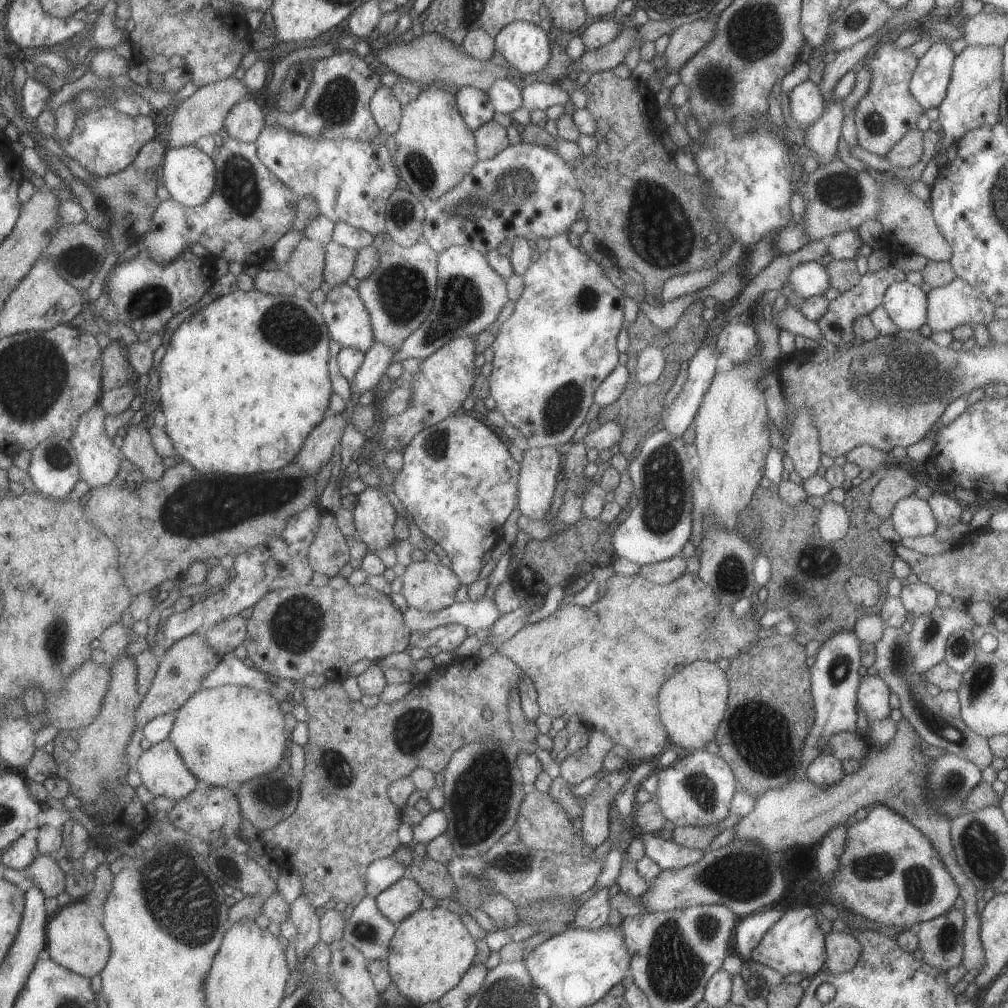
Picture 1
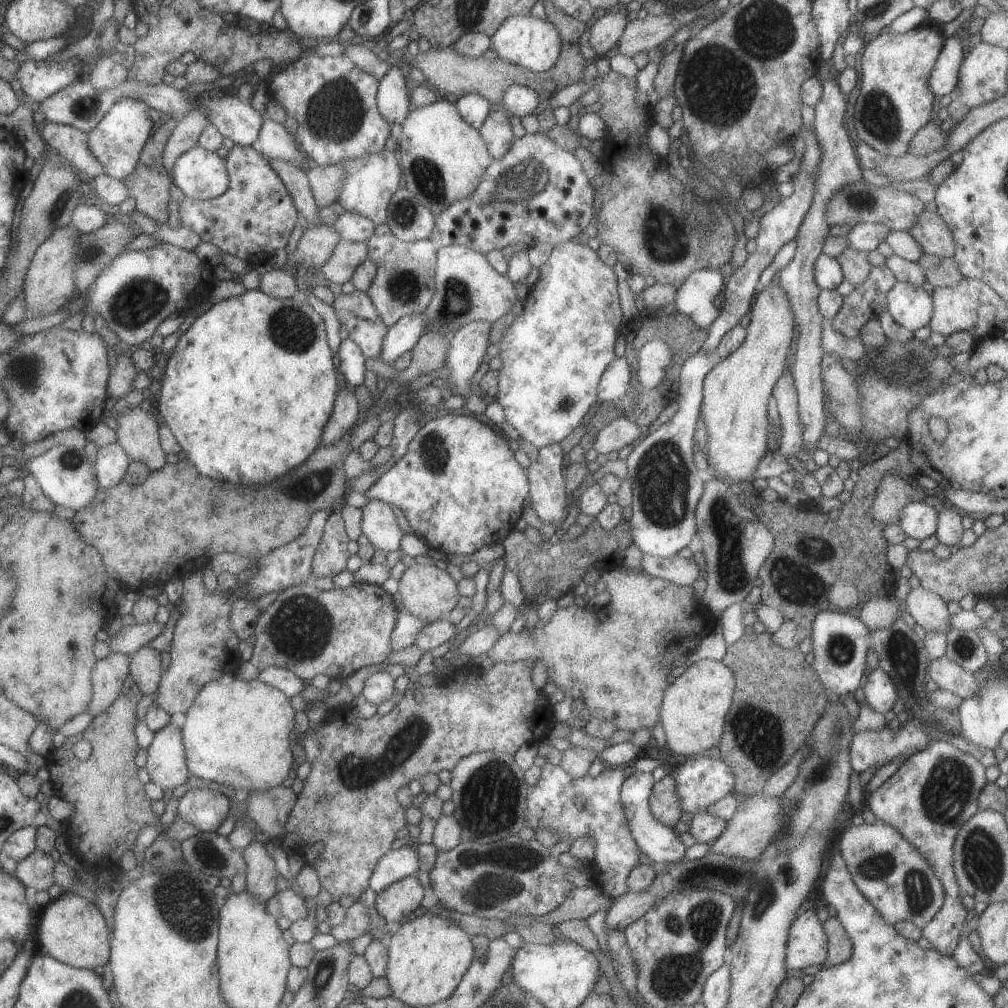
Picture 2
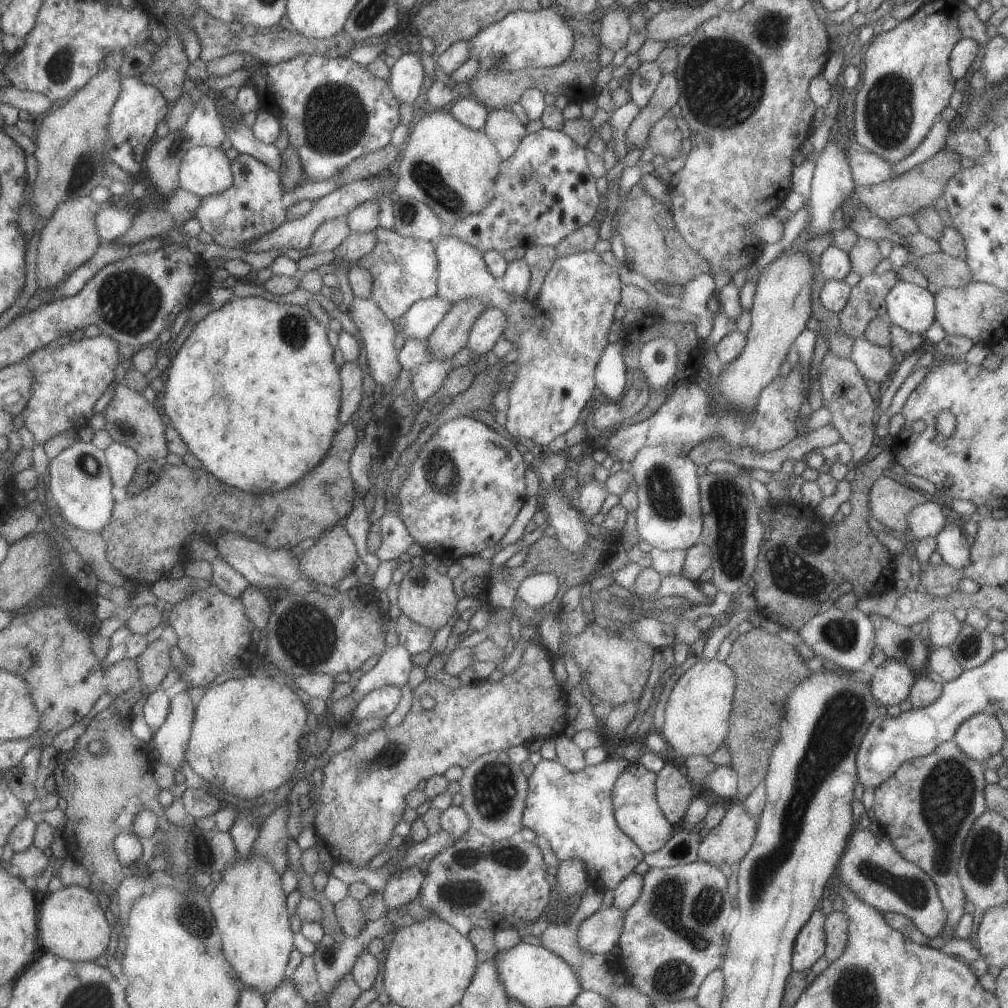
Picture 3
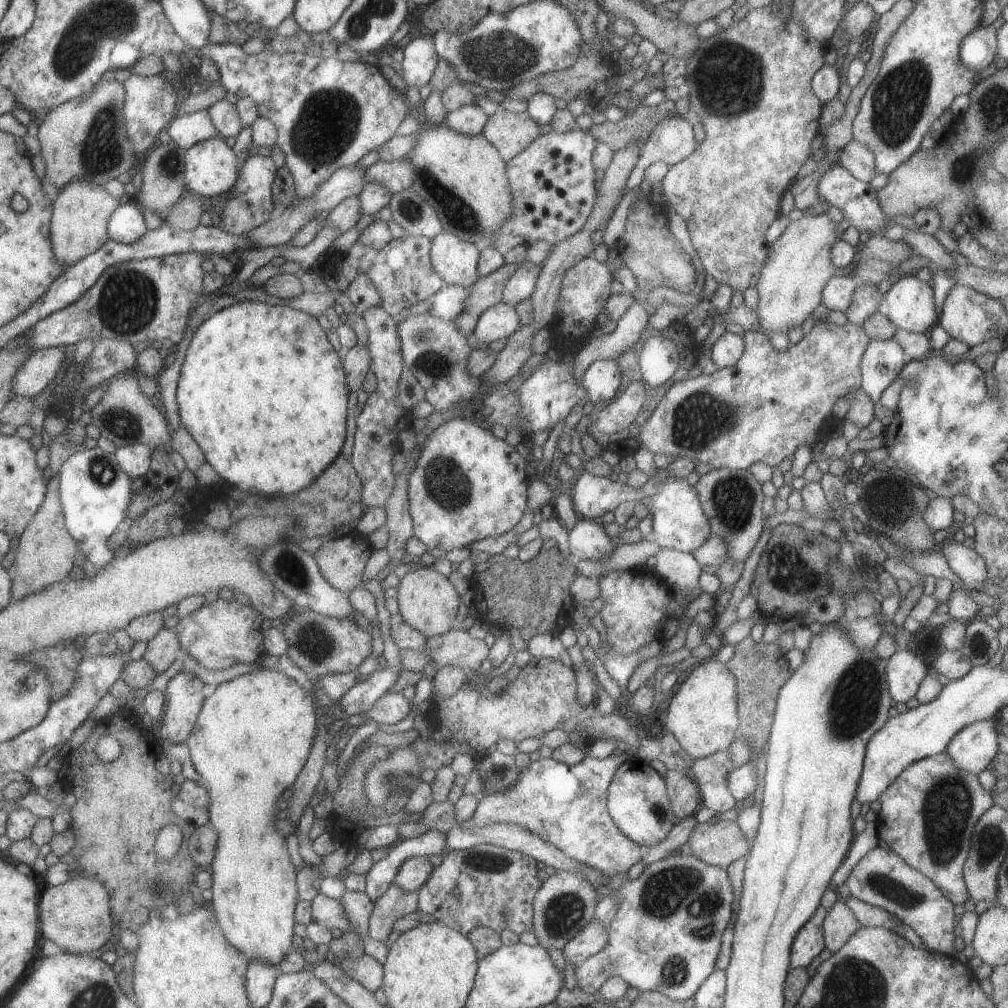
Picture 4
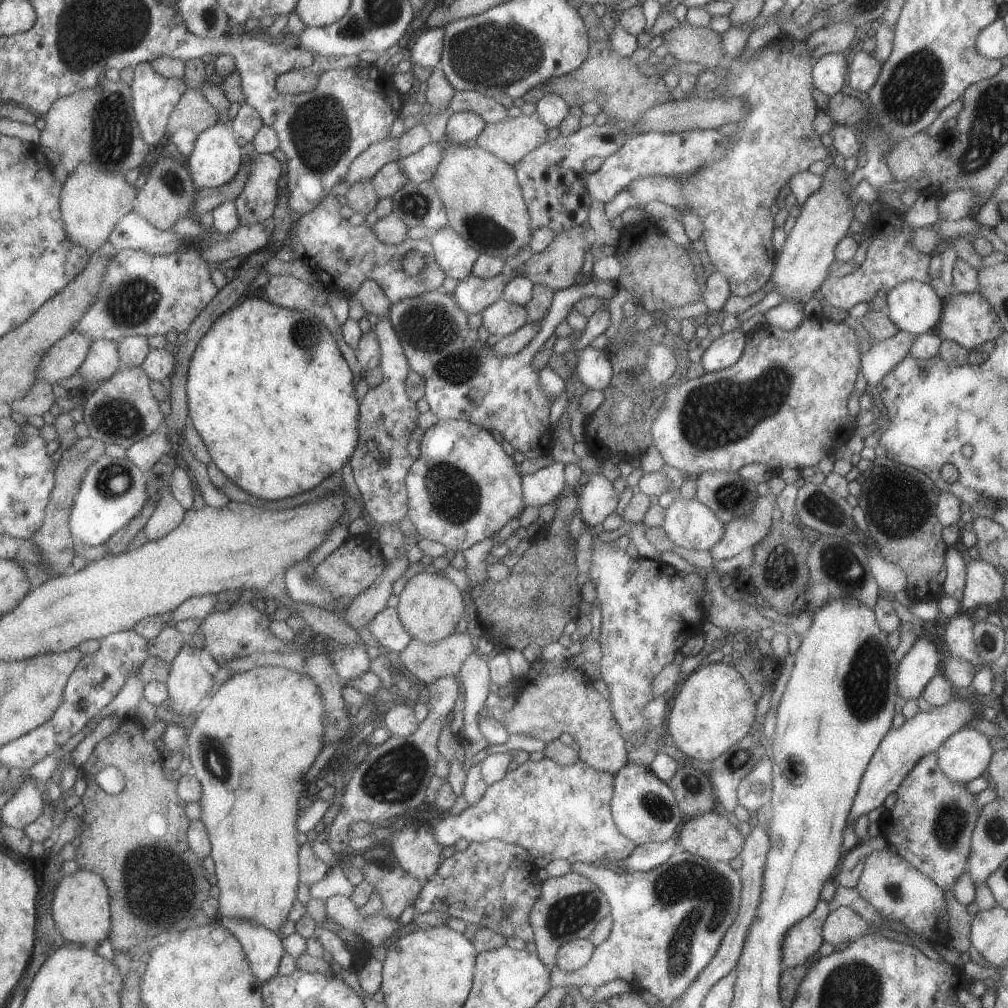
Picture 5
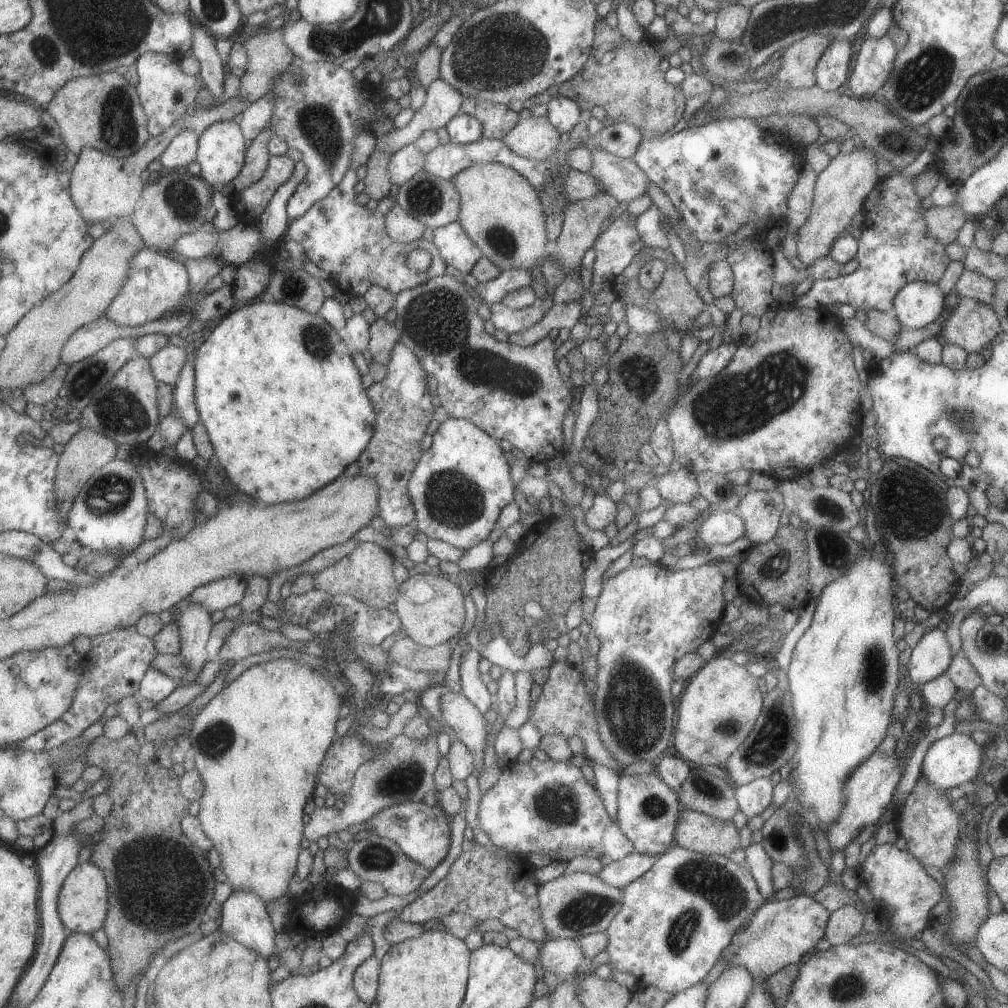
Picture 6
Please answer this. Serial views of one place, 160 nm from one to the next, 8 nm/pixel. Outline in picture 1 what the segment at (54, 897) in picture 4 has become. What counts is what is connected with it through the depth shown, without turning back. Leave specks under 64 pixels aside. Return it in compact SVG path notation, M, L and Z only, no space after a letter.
M84 900L58 907L47 919L45 949L49 959L68 971L90 979L100 973L110 955L110 942L97 914Z

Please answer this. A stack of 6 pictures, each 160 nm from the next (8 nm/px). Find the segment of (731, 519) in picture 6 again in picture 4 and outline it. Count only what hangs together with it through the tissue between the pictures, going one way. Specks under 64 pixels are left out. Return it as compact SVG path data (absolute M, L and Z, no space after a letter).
M668 476L668 479L659 485L655 494L650 496L650 503L646 508L649 510L652 520L652 530L649 539L657 543L659 548L667 547L668 549L692 553L712 534L708 518L701 508L697 491L695 490L695 487L692 487L687 483L686 479L674 479Z

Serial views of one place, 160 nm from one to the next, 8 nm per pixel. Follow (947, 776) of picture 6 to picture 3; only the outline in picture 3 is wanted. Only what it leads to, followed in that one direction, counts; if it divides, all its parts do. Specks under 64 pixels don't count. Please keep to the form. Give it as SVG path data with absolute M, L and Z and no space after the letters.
M977 713L959 724L952 740L963 754L983 764L990 756L999 753L1005 738L995 716Z

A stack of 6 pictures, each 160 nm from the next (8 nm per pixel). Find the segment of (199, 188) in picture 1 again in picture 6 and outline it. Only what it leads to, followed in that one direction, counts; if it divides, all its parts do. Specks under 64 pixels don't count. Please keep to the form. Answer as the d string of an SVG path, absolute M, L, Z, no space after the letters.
M221 121L210 124L201 134L198 134L196 160L200 164L201 178L215 188L227 185L241 170L244 163L245 139L239 125L234 121Z

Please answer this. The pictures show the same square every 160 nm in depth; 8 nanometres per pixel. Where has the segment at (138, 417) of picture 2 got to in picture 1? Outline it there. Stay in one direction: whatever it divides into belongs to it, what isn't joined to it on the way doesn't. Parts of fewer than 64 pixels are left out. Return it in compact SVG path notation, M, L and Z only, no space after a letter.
M142 423L128 424L120 446L122 458L129 460L144 474L145 479L158 479L164 471L163 462L152 445L150 434Z

